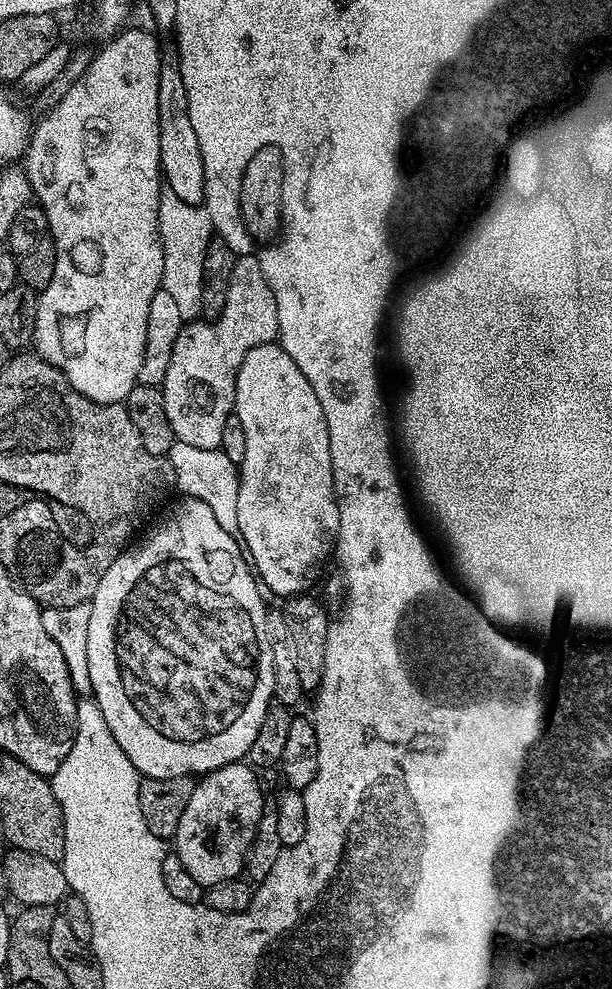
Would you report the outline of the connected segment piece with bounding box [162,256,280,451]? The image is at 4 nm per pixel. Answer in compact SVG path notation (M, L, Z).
M252 256L239 257L234 266L234 274L230 274L230 286L226 290L226 306L222 310L222 314L217 320L211 322L185 323L184 329L178 334L178 342L174 342L174 351L170 354L170 366L166 369L166 378L162 385L162 391L164 393L164 401L166 402L166 418L170 418L170 430L174 430L177 441L185 443L187 446L198 447L201 450L214 451L219 449L222 442L222 429L226 426L226 418L234 415L236 407L236 379L238 378L238 370L242 366L242 358L246 358L246 354L250 354L250 350L254 350L254 346L273 343L279 337L279 334L278 306L274 302L274 294L266 282L266 278L262 274L262 266L258 266L258 262Z

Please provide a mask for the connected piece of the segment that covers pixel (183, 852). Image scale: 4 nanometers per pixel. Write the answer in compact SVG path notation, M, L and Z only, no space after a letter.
M247 762L227 764L213 772L203 773L196 780L194 794L190 794L190 802L186 802L186 810L182 810L182 818L178 822L178 830L174 837L174 855L186 866L190 878L198 882L201 889L213 888L218 882L235 880L245 871L248 858L248 847L256 836L256 827L264 813L266 797L260 789L257 769Z

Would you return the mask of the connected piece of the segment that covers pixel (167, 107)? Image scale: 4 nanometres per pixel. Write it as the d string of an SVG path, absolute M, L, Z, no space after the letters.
M165 51L160 58L158 74L158 150L160 151L160 174L163 183L182 202L200 206L204 203L206 170L202 170L202 150L194 126L190 122L189 103L186 102L186 84L182 82L180 58L175 51Z

